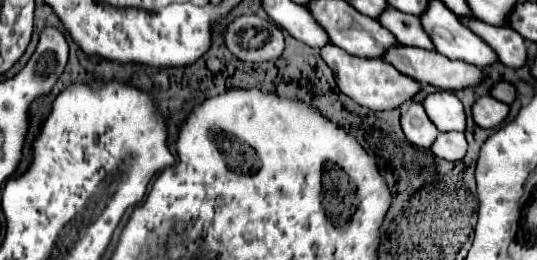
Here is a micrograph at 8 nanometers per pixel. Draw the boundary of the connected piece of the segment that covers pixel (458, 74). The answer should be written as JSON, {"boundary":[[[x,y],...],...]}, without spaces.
{"boundary":[[[397,44],[397,46],[393,46],[393,50],[387,50],[383,54],[383,60],[393,64],[401,74],[415,78],[417,82],[433,84],[433,86],[443,88],[443,90],[459,90],[459,88],[465,88],[465,86],[473,86],[473,84],[481,82],[481,78],[483,78],[483,72],[477,66],[471,66],[471,64],[461,62],[461,60],[449,60],[439,52],[421,50],[421,48],[415,48],[415,46]]]}

